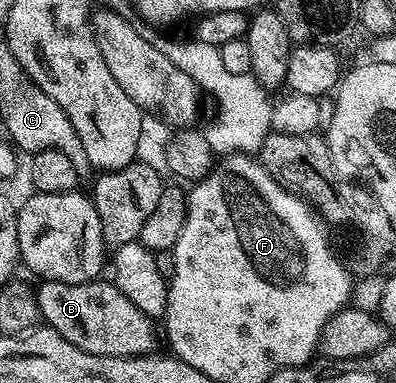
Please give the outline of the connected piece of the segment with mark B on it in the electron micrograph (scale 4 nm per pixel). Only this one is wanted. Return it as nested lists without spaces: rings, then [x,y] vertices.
[[[98,279],[74,285],[42,280],[36,290],[42,322],[63,335],[67,343],[79,347],[79,351],[104,357],[144,357],[156,350],[153,349],[157,345],[154,318],[139,311],[112,280]]]

